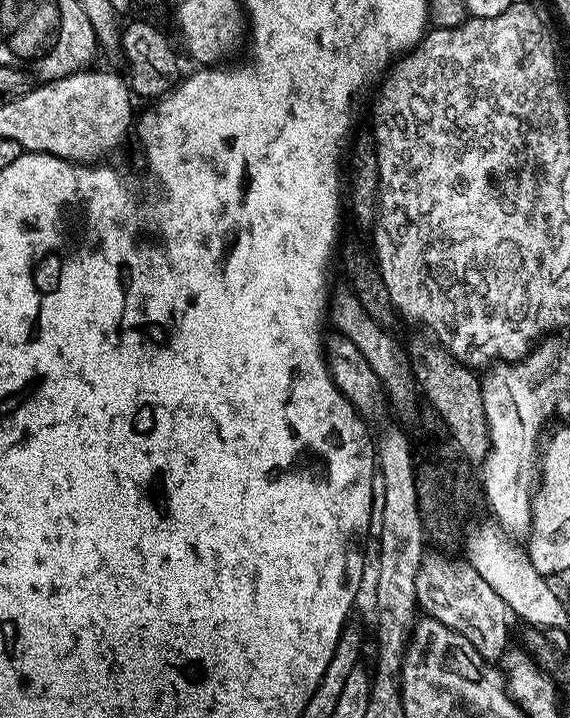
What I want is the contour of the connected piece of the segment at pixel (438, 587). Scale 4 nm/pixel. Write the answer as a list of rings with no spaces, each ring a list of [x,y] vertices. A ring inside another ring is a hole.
[[[440,550],[429,551],[418,566],[416,603],[425,617],[442,622],[450,630],[462,634],[478,650],[484,660],[496,662],[509,651],[506,602],[494,594],[494,589],[482,582],[482,574],[468,564],[467,559],[455,560],[452,554]],[[436,551],[436,552],[432,552]]]

